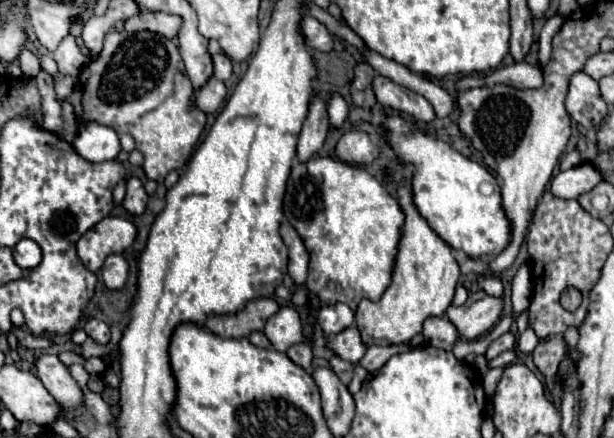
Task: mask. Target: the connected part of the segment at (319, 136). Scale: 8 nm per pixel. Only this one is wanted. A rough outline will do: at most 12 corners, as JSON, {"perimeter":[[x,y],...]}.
{"perimeter":[[316,98],[304,120],[296,158],[308,162],[324,144],[328,116]]}

